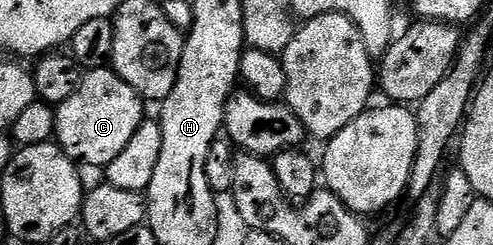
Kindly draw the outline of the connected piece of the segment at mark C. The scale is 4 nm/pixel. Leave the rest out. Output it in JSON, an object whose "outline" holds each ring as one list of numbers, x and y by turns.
{"outline":[[114,69,86,70,78,91,68,96,66,102,57,103,54,129,57,145,83,167,105,168,136,136,136,128,144,120,142,106,144,99]]}

